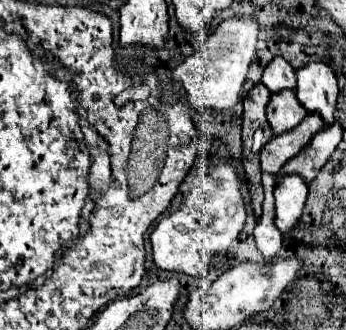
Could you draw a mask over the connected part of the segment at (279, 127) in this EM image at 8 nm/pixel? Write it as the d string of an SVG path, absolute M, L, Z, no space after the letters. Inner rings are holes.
M287 89L277 95L271 95L271 101L267 105L267 121L271 125L273 135L291 131L295 125L303 121L305 115L305 109L297 105L297 97L293 97L293 91Z

